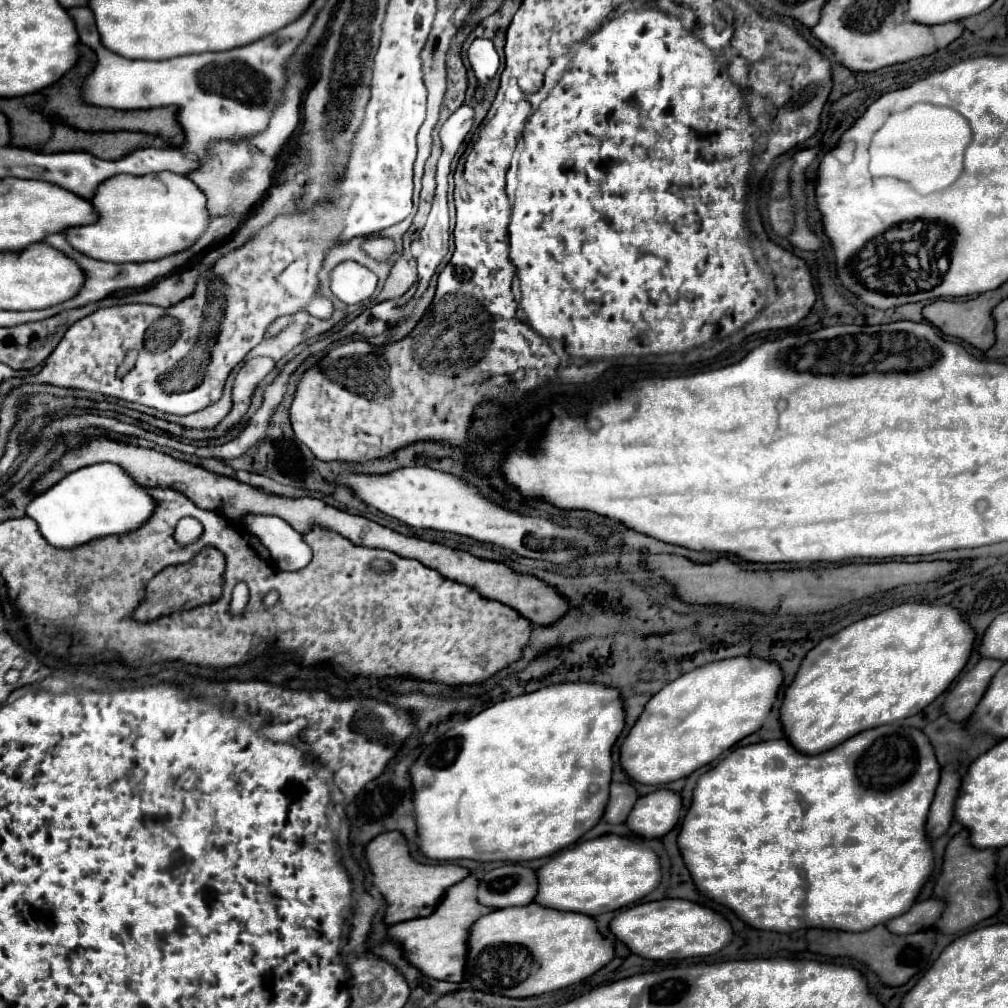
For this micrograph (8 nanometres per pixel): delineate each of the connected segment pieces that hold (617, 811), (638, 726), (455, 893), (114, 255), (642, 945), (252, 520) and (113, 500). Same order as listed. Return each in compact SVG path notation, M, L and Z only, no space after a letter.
M616 783L610 787L610 801L606 805L606 813L602 817L602 821L618 825L624 823L630 809L634 807L638 795L634 791L634 787L630 783Z
M732 657L732 659L708 663L704 667L698 667L678 677L676 681L660 689L646 703L642 715L638 717L638 721L622 741L620 745L622 771L632 781L644 785L666 785L694 773L696 769L712 763L718 755L734 747L740 739L760 729L760 725L772 711L780 685L782 685L782 671L778 669L778 665L758 657Z
M474 877L462 879L458 885L452 885L436 911L430 917L420 917L420 919L410 919L404 923L396 923L388 929L388 935L396 939L396 943L402 949L402 955L406 961L426 977L440 979L440 981L452 981L460 983L462 973L464 973L464 963L466 963L466 939L468 939L468 929L470 925L480 919L482 915L490 913L490 907L484 907L476 899L476 889L478 881Z
M170 171L150 173L146 177L130 177L124 173L110 177L110 181L102 181L102 185L98 185L98 193L94 193L90 203L94 209L98 209L98 221L94 225L82 225L82 229L66 229L62 235L76 251L108 263L156 261L160 257L184 251L202 235L208 225L204 193L186 175L176 175Z
M662 899L634 905L616 913L608 927L612 935L622 941L634 955L654 961L712 955L732 939L732 927L722 915L684 899Z
M250 515L244 521L244 527L270 549L270 555L278 569L298 571L312 561L310 545L306 545L302 535L286 525L286 521L282 521L280 517Z
M98 463L66 475L46 493L40 493L26 507L26 515L38 523L40 533L50 541L50 545L74 549L96 537L134 531L150 519L154 509L156 501L144 487L132 481L124 469L112 463Z

